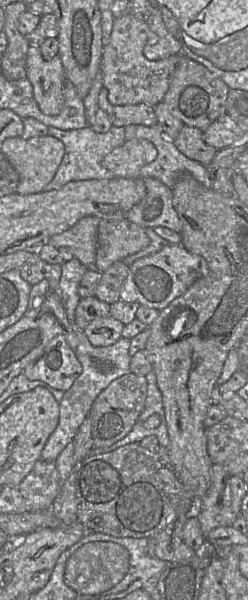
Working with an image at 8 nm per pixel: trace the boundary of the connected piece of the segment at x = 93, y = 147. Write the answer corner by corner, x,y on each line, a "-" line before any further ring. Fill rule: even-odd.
50,126
47,135
62,141
65,152
54,178
44,187
43,191
58,190
71,181
116,178
111,171
104,167
103,159
114,148
125,143
125,127
112,126
106,133
98,133
90,126
73,130
61,130

